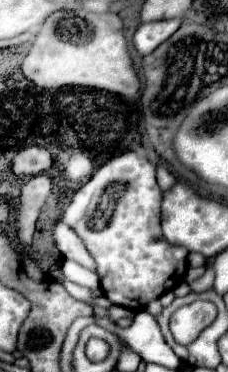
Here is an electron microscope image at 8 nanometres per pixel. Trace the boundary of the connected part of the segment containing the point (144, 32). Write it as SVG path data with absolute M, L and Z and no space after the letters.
M165 19L165 21L151 21L141 23L133 35L133 47L139 55L153 53L163 41L167 41L181 25L181 19Z

